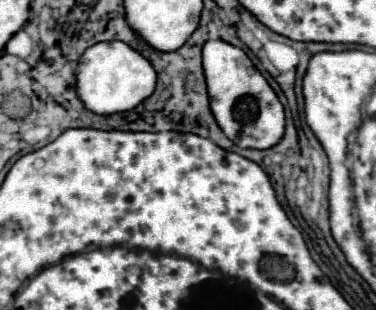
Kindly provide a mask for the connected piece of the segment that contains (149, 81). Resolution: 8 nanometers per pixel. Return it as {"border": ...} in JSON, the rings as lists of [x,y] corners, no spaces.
{"border":[[[104,41],[88,47],[80,57],[76,77],[82,103],[98,115],[130,111],[148,99],[156,87],[156,71],[152,69],[152,63],[130,45],[124,45],[124,41]]]}

